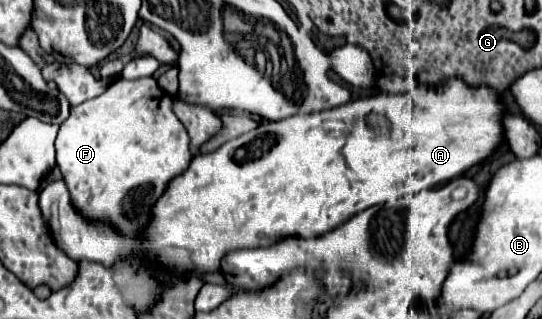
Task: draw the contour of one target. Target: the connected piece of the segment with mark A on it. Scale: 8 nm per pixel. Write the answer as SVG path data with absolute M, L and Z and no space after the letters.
M451 77L449 81L443 81L439 83L437 87L433 85L427 85L423 89L417 89L413 93L403 93L403 95L373 95L373 97L363 97L363 99L357 99L357 101L349 101L341 107L333 107L333 109L327 109L327 111L319 111L319 113L311 113L311 115L295 115L295 117L287 117L287 119L281 119L281 121L273 121L273 123L267 123L267 125L259 125L257 129L229 141L229 143L223 143L217 151L213 153L207 153L207 155L199 155L191 161L189 169L175 177L165 195L157 201L155 209L153 209L153 221L149 225L149 229L145 231L145 237L141 243L133 243L129 239L123 239L115 229L107 227L107 225L101 225L101 223L91 223L91 221L85 221L77 211L75 207L71 205L71 199L69 199L69 191L65 187L65 181L55 181L51 185L47 185L41 193L39 193L39 207L43 211L43 215L47 219L51 219L51 231L55 231L55 243L59 249L63 249L71 259L75 261L81 261L81 259L89 259L89 261L99 261L99 263L105 263L105 265L111 265L119 259L123 259L125 255L129 255L135 247L143 245L143 249L151 251L151 249L157 249L157 247L183 247L189 251L189 257L191 257L191 263L195 267L195 275L197 279L205 273L215 273L219 271L219 261L221 257L225 255L225 251L231 251L231 249L243 249L243 247L267 247L267 245L273 245L275 241L279 239L285 239L285 237L319 237L339 225L343 225L347 219L351 219L355 213L361 213L363 209L369 209L373 205L383 205L387 201L393 201L393 199L399 199L399 197L407 197L411 193L419 193L423 189L433 189L435 185L439 183L447 183L455 177L461 177L467 169L471 169L473 165L485 161L487 157L491 157L497 147L505 141L505 127L503 127L503 119L507 115L507 107L505 103L501 101L499 93L487 85L481 85L481 87L471 87L467 85L463 79L457 79L457 77Z

